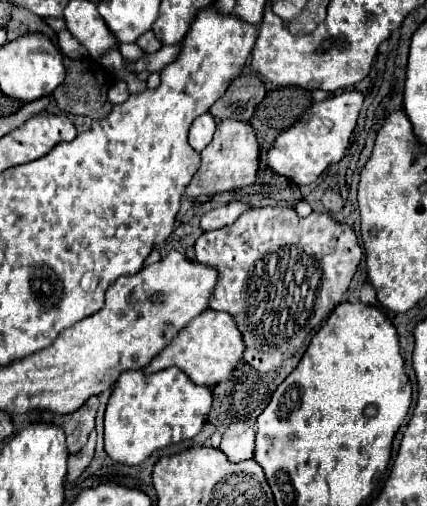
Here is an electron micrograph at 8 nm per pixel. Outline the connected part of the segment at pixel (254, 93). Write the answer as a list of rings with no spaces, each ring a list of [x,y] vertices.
[[[239,75],[237,79],[231,81],[223,97],[215,101],[209,113],[217,121],[223,121],[223,119],[249,121],[263,97],[265,97],[265,87],[257,75]]]

